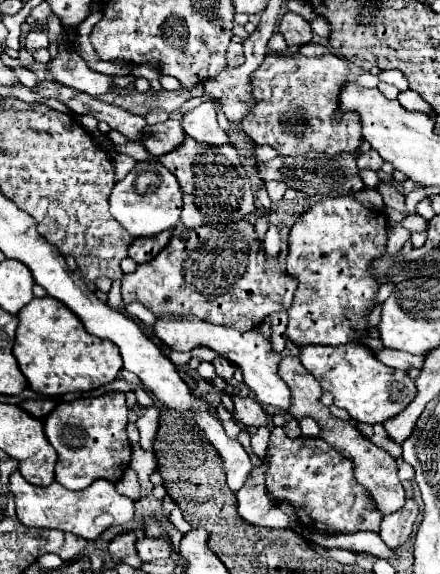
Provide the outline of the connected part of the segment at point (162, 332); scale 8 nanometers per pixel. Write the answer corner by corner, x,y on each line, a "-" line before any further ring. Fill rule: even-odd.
162,315
154,323
154,335
172,351
192,351
196,347
208,347
216,351
220,357
228,359
230,363
238,365
244,371
246,385
256,393
256,399
260,405
274,405
280,409
288,409
290,389
282,379
278,379
280,353
276,353
272,349
270,339
258,333
256,329
242,333
230,327
212,325
194,315

